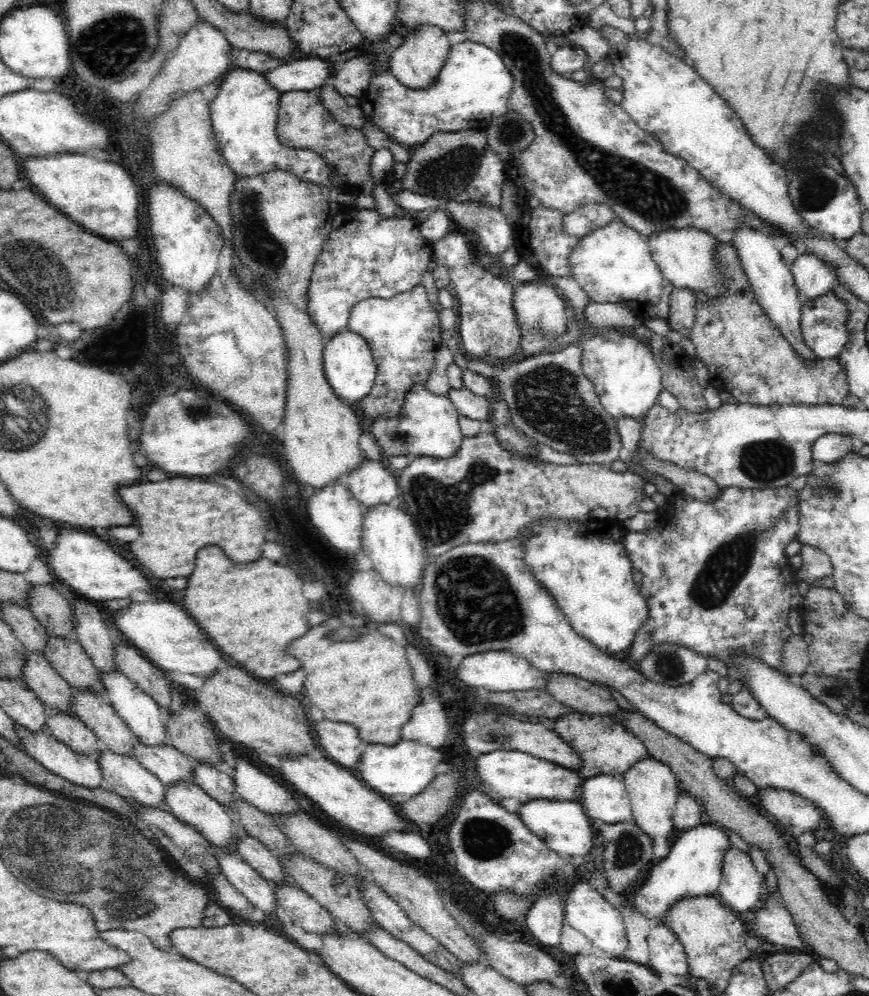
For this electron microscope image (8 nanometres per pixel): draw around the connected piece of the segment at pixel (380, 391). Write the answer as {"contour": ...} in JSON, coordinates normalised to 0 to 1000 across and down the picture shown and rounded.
{"contour":[[[483,285],[448,300],[430,298],[412,302],[402,315],[398,330],[413,335],[414,338],[421,341],[434,365],[430,388],[428,388],[426,396],[414,402],[420,414],[425,416],[423,419],[428,422],[435,417],[440,417],[440,419],[458,418],[471,390],[481,385],[489,388],[489,384],[494,382],[499,367],[501,354],[509,347],[506,336],[509,329],[505,314],[495,305],[490,290]]]}

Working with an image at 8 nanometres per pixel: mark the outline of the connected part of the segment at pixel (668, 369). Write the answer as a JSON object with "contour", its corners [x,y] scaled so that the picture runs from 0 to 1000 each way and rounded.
{"contour":[[[750,333],[750,337],[742,342],[759,364],[763,390],[772,394],[781,402],[784,410],[792,414],[814,412],[809,391],[801,382],[797,359],[789,355],[783,345],[776,345],[756,334]]]}

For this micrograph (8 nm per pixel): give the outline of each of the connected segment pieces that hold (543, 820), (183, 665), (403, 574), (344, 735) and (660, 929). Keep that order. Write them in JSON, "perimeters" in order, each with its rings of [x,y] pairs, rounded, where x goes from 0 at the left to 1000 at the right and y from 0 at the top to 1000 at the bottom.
{"perimeters":[[[[612,802],[600,806],[595,818],[610,836],[625,842],[632,852],[648,859],[669,863],[684,851],[682,823],[665,804]]],[[[169,602],[165,605],[152,603],[135,614],[125,614],[142,641],[157,650],[163,659],[185,670],[189,675],[205,674],[232,681],[245,678],[258,671],[260,665],[244,645],[237,643],[228,627],[203,606],[186,602]]],[[[460,503],[448,506],[433,506],[430,510],[421,512],[417,522],[417,552],[428,562],[429,571],[435,574],[440,582],[448,588],[461,588],[467,593],[483,589],[486,574],[491,567],[488,560],[489,542],[484,539],[482,528],[475,519],[467,513]]],[[[380,723],[361,725],[360,735],[368,751],[377,763],[394,770],[406,771],[417,763],[417,755],[426,747],[412,739],[412,732],[405,727],[391,729]]],[[[756,928],[746,938],[748,973],[778,980],[793,977],[791,958],[780,941],[765,928]]]]}

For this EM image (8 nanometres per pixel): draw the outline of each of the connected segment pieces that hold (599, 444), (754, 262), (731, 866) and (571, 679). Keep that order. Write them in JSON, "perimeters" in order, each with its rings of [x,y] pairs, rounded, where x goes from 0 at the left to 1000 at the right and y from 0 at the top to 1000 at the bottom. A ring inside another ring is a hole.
{"perimeters":[[[[677,332],[671,333],[667,340],[644,353],[610,356],[587,367],[567,367],[537,358],[536,369],[578,387],[587,420],[606,439],[656,456],[666,465],[700,468],[712,462],[715,440],[709,420],[693,410],[684,387],[672,378],[667,367],[670,341],[678,336]]],[[[858,227],[852,228],[852,231],[845,233],[842,237],[842,246],[849,254],[852,265],[856,270],[856,276],[863,284],[871,304],[877,308],[881,317],[891,324],[891,327],[900,334],[900,337],[909,343],[910,349],[921,357],[923,362],[942,362],[944,359],[937,356],[925,344],[923,332],[921,331],[921,318],[924,305],[918,299],[919,293],[914,284],[914,277],[904,267],[904,262],[900,260],[899,254],[891,247],[890,237],[885,233],[875,231],[864,231]]],[[[840,848],[833,856],[826,901],[845,916],[865,915],[880,895],[880,881],[868,869],[865,860]]],[[[633,675],[628,679],[629,695],[661,716],[709,718],[712,709],[700,692],[658,677]]]]}

